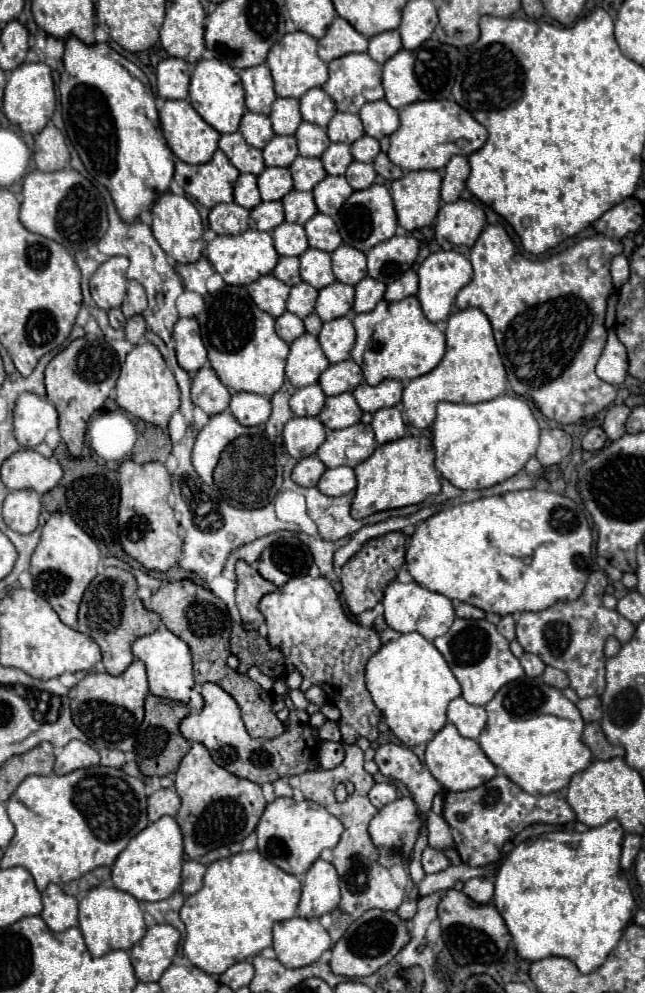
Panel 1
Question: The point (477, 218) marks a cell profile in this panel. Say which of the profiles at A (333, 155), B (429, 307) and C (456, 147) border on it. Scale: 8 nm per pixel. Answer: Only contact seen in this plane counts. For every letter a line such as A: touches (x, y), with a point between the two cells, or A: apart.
A: apart
B: touches (455, 251)
C: apart

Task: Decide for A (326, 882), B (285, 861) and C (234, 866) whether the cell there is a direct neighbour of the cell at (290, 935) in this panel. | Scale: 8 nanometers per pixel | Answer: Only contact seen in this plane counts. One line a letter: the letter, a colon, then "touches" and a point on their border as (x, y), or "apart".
A: touches (307, 917)
B: apart
C: touches (272, 928)

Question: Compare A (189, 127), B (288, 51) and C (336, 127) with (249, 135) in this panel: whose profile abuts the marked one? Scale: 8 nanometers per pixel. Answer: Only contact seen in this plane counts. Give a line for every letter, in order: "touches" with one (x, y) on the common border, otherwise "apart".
A: apart
B: apart
C: apart

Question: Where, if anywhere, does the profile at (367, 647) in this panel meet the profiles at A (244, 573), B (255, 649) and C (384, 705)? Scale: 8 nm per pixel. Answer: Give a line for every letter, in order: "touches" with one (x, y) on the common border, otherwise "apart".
A: touches (259, 602)
B: touches (277, 649)
C: touches (367, 686)

